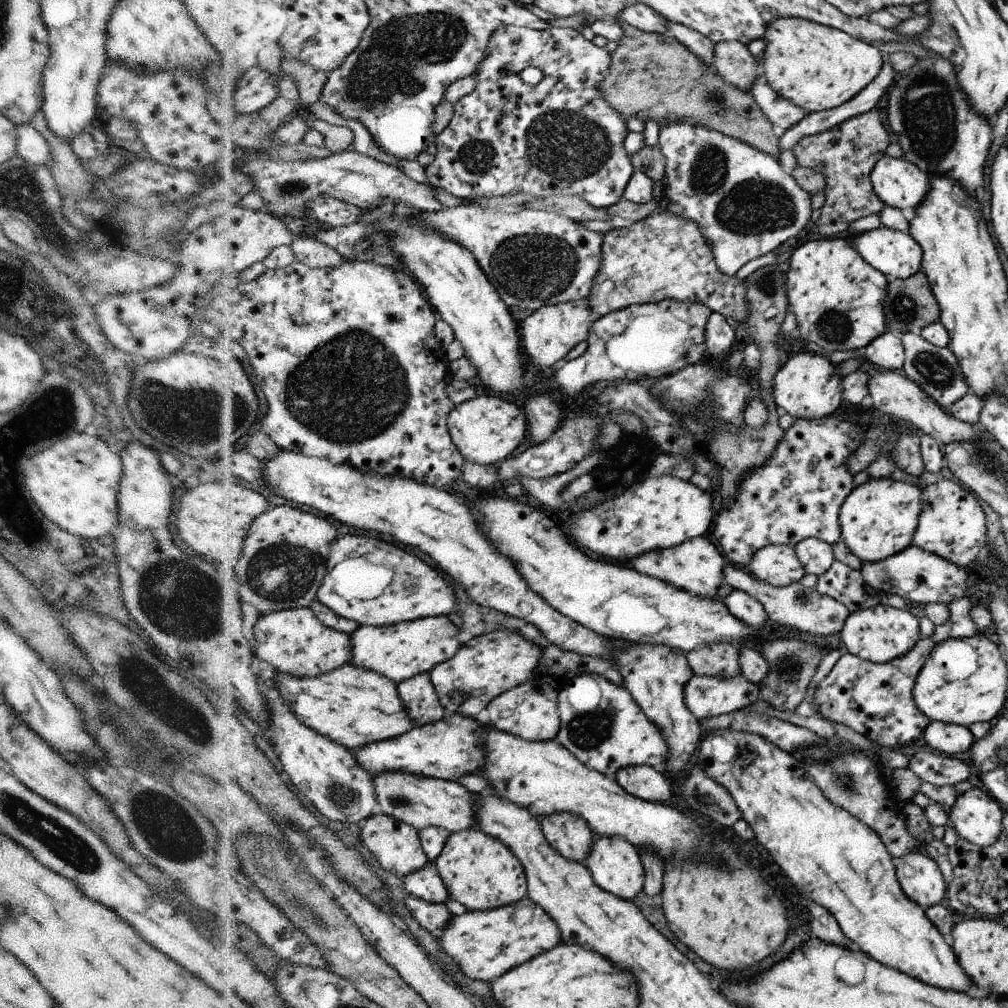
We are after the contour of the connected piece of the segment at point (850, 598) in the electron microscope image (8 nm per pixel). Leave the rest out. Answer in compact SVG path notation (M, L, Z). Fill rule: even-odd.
M837 559L833 567L818 578L814 590L844 604L850 613L881 604L880 593L864 581L859 570L852 570Z

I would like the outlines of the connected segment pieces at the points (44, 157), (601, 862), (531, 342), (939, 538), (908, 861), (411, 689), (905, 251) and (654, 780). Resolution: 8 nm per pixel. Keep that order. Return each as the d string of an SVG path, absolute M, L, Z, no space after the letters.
M29 123L18 125L17 134L17 155L30 164L48 166L50 146L46 138Z
M602 836L594 840L593 850L584 865L589 869L593 880L606 892L622 898L622 900L635 901L645 887L645 870L637 848L628 840L620 836Z
M568 302L540 308L528 316L522 326L522 340L529 363L544 369L559 360L565 361L566 356L589 336L593 324L590 314L592 311L588 305Z
M943 478L924 487L922 515L913 537L913 545L928 550L958 567L967 568L974 560L978 560L980 550L986 546L986 518L978 500L956 482Z
M910 852L908 856L902 856L902 859L895 859L897 880L901 884L901 888L905 892L905 896L916 902L924 910L936 904L944 903L942 898L946 894L946 884L944 878L938 870L938 864L934 862L928 855L920 854L920 852Z
M424 673L399 686L400 696L418 727L436 724L446 718L447 709L434 685L430 673Z
M881 225L857 235L856 248L874 269L893 279L909 279L921 271L924 253L910 233Z
M647 765L626 766L617 772L616 778L625 792L644 801L664 803L673 794L669 777Z

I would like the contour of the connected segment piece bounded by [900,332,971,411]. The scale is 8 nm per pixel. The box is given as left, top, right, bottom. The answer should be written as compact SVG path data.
M904 332L900 338L905 353L903 369L906 377L927 393L942 410L950 410L956 402L971 392L958 364L958 358L949 347L936 347L915 332Z

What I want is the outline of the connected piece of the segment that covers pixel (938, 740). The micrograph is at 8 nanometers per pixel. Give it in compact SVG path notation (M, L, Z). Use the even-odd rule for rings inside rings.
M932 721L925 729L924 738L936 752L948 756L968 751L976 740L968 727L941 721Z

